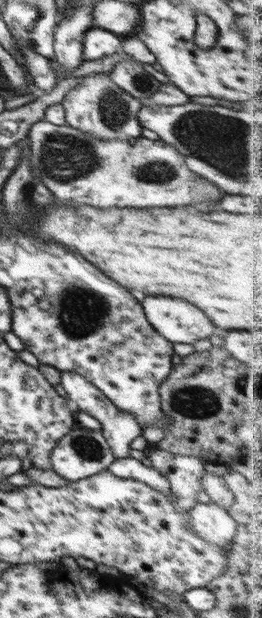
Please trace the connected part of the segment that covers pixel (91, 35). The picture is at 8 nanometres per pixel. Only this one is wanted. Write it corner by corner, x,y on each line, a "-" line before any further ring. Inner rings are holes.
95,26
83,36
83,60
100,60
114,52
123,52
123,41
119,35

